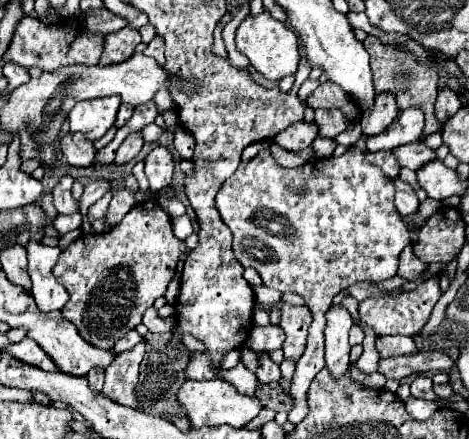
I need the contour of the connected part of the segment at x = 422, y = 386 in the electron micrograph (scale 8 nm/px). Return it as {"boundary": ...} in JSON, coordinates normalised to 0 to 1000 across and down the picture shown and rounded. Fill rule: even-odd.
{"boundary":[[[891,856],[891,861],[874,875],[874,884],[878,884],[878,902],[887,902],[887,907],[923,913],[936,911],[936,904],[930,902],[925,888],[921,888],[921,861],[917,861],[917,856]]]}

